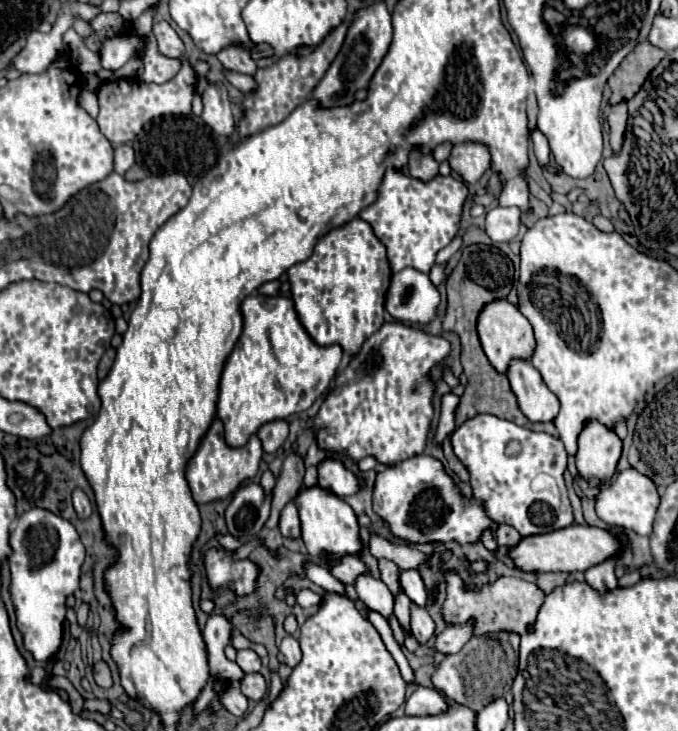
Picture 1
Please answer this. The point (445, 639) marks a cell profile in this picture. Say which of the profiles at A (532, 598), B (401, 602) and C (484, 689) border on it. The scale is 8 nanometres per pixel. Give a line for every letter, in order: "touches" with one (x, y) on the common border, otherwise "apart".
A: touches (464, 623)
B: apart
C: touches (459, 649)

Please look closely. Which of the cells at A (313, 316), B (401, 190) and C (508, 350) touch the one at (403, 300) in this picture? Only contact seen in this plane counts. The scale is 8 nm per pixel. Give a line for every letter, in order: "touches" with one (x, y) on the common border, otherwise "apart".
A: touches (386, 292)
B: touches (414, 269)
C: apart

